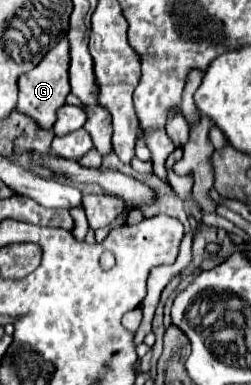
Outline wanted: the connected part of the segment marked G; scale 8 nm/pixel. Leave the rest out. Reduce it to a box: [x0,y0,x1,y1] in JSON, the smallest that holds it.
[18,39,70,129]

